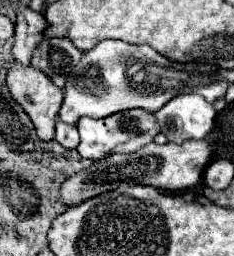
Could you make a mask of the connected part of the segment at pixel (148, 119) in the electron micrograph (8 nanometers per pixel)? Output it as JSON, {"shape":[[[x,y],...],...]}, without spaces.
{"shape":[[[129,109],[129,111],[119,111],[103,119],[93,119],[93,117],[81,117],[77,121],[77,129],[81,135],[81,143],[77,151],[83,155],[83,159],[105,159],[111,153],[137,153],[141,147],[153,143],[155,135],[161,133],[161,125],[157,123],[155,115],[145,109]]]}

